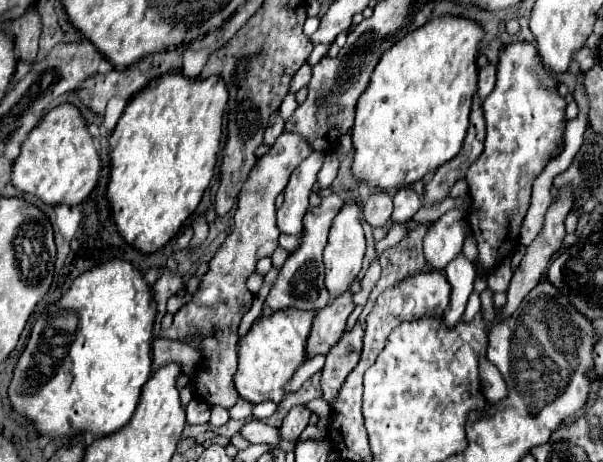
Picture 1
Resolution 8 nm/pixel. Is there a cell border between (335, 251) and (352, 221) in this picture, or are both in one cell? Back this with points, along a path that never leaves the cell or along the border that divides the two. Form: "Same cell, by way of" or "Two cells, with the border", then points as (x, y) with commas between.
Same cell, by way of (337, 239)

